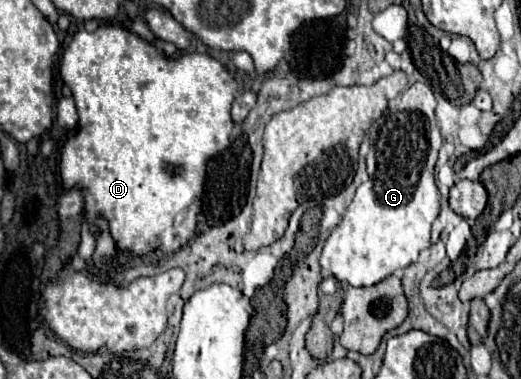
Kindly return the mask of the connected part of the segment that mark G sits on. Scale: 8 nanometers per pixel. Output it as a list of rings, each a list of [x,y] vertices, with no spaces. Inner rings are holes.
[[[414,83],[390,103],[388,111],[378,121],[378,137],[366,157],[370,179],[356,189],[356,195],[348,205],[340,225],[326,239],[320,257],[322,269],[330,271],[340,283],[348,283],[352,287],[376,285],[390,277],[396,269],[414,263],[420,251],[430,247],[430,227],[440,213],[440,193],[434,183],[434,165],[438,159],[438,149],[442,145],[434,109],[436,99],[432,95],[432,89],[424,83]]]

